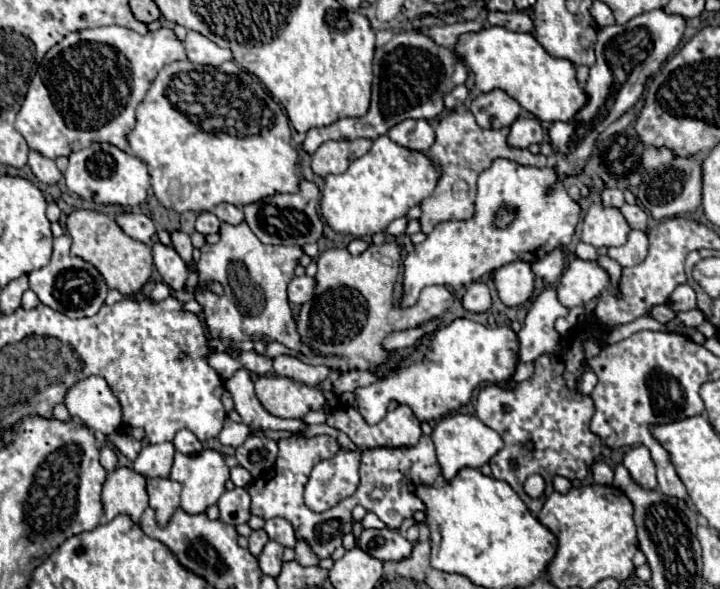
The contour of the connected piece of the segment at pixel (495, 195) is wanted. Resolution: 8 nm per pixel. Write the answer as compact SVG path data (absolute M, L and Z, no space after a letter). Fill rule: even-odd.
M496 159L486 171L478 177L478 195L476 195L476 209L474 217L468 221L444 221L434 227L432 233L426 235L426 239L420 245L414 245L414 251L410 251L404 259L404 293L402 293L402 307L412 307L418 299L422 288L429 285L468 284L480 281L486 273L492 273L500 269L502 265L514 263L514 261L528 261L534 263L542 251L554 251L558 247L570 245L576 223L580 219L580 205L568 195L564 183L556 177L554 167L524 167L510 159ZM500 205L508 205L516 209L516 219L510 227L498 229L494 227L494 211Z

